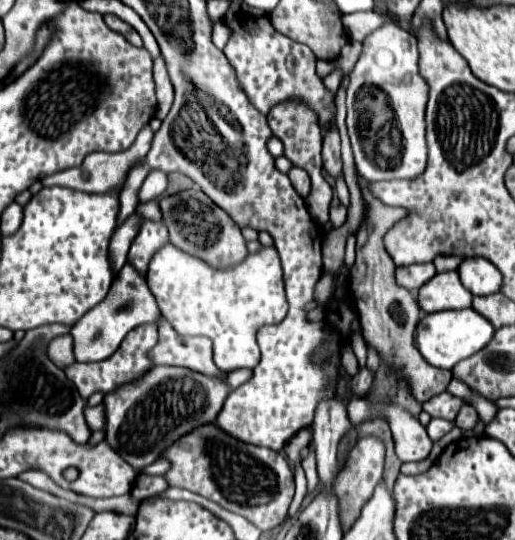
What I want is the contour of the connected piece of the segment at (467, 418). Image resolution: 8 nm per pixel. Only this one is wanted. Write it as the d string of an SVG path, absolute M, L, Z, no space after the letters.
M463 405L455 423L461 427L461 429L471 429L475 423L477 423L477 411L471 407L471 405Z

